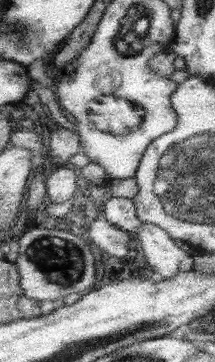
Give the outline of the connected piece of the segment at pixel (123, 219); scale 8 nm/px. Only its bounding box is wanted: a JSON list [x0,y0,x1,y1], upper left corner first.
[104,196,144,236]

